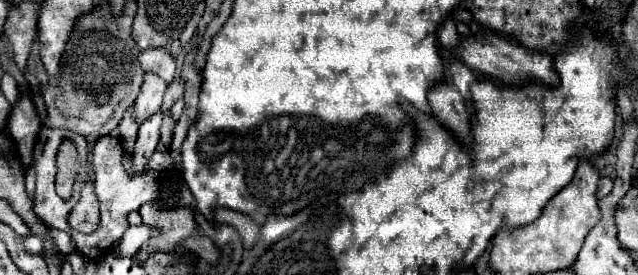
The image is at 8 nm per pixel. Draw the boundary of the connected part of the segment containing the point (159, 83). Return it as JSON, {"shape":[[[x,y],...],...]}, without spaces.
{"shape":[[[145,73],[145,81],[141,87],[141,93],[135,101],[135,117],[137,121],[145,121],[149,115],[153,115],[153,111],[157,111],[163,103],[163,93],[167,89],[167,83],[155,75],[155,73]]]}

